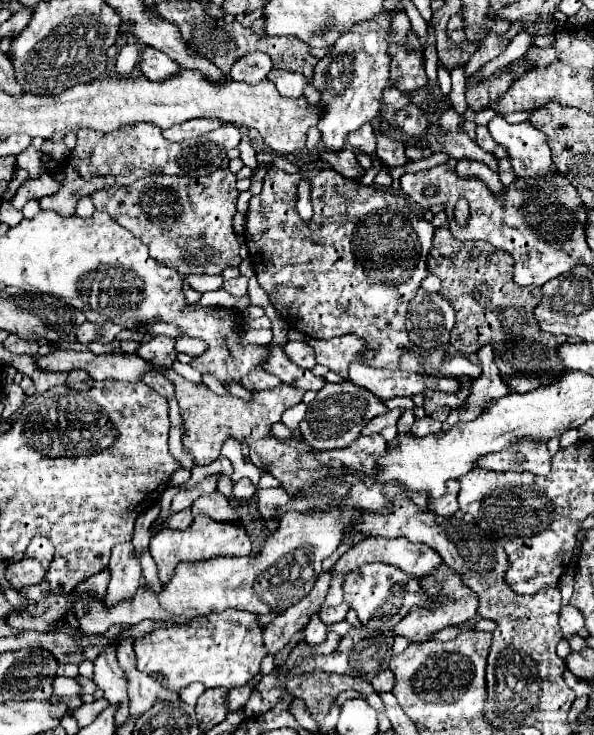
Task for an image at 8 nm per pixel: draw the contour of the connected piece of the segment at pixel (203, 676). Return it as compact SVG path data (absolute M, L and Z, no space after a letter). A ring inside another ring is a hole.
M227 609L223 613L211 613L201 621L195 619L191 627L161 627L143 639L137 639L133 645L135 663L137 669L147 675L161 675L161 685L175 693L191 683L203 683L207 689L233 689L245 685L259 673L259 663L267 655L261 635L263 629L257 625L257 615ZM205 619L207 623L203 623Z

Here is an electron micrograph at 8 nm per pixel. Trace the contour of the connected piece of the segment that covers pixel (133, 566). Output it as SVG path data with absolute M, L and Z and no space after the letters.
M119 543L113 547L109 571L111 571L111 583L105 597L105 607L115 607L115 603L121 603L125 599L133 599L135 591L139 589L143 575L141 565L133 557L133 545L131 543Z

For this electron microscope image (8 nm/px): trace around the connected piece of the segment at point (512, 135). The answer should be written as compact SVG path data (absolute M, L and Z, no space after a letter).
M495 115L495 117L489 121L487 129L489 129L493 141L495 141L497 145L501 145L501 147L507 149L507 153L509 153L509 157L511 157L511 165L513 165L517 177L543 175L543 173L547 173L547 169L551 167L553 161L551 161L551 149L549 149L549 145L547 145L547 139L545 139L543 131L535 129L529 121L523 121L523 123L513 125L513 123L507 123L505 117Z

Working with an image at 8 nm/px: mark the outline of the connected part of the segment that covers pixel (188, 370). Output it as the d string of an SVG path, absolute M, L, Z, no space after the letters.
M175 361L175 363L173 363L173 369L175 369L181 377L185 377L185 379L195 381L195 383L201 383L201 373L199 373L195 367L185 365L185 363L181 363L181 361Z

